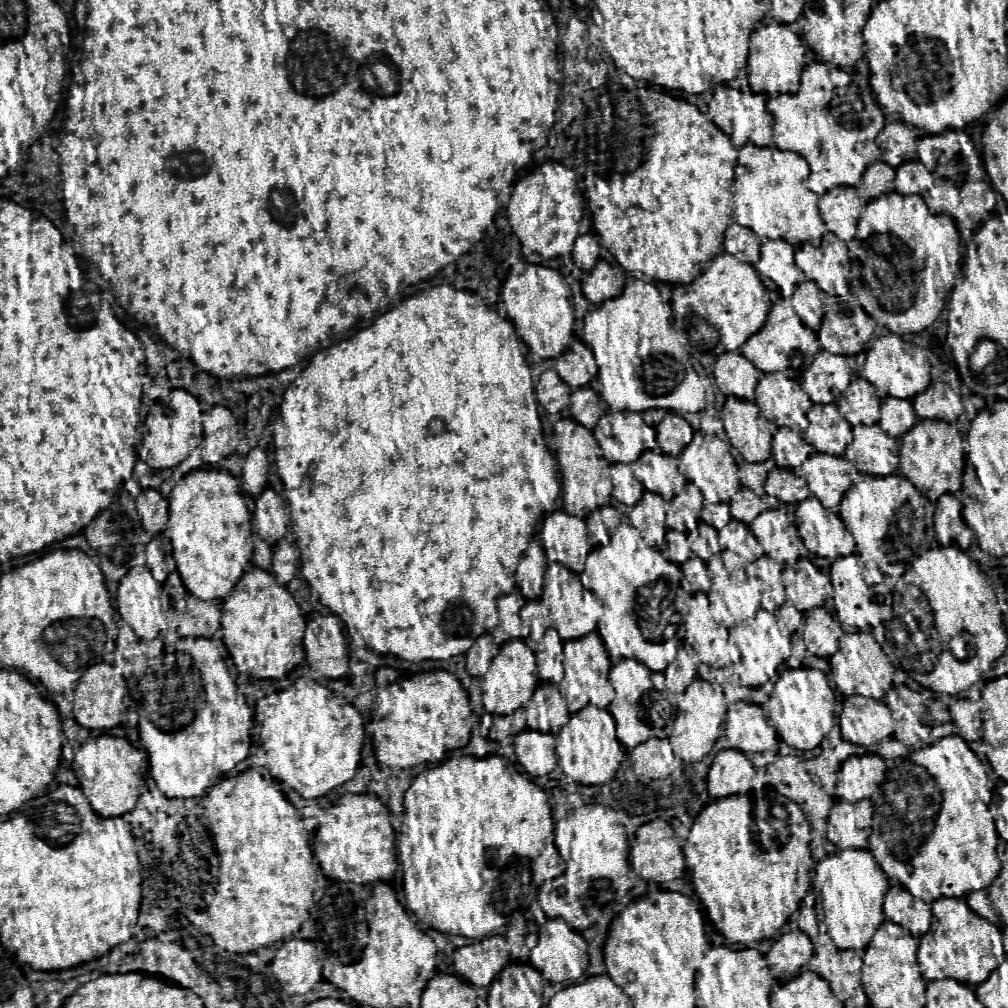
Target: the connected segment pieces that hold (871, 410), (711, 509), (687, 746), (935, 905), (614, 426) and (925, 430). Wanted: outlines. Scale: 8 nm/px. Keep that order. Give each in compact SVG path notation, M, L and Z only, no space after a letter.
M865 379L849 383L839 399L839 415L851 425L877 425L879 423L879 397L875 387Z
M711 501L703 503L703 523L705 525L715 527L719 531L729 521L731 521L731 513L729 513L729 505L727 503L711 503Z
M695 679L689 689L683 693L677 719L671 727L671 733L667 737L667 743L671 743L673 753L685 761L685 763L697 763L701 761L717 741L717 737L723 731L723 719L725 719L727 707L723 701L721 689L715 689L713 685L705 683L703 679Z
M935 899L931 903L931 913L931 931L921 939L917 949L921 975L927 981L955 979L969 987L985 983L987 975L991 975L991 971L995 971L995 967L1005 961L1001 929L975 915L969 905L959 899Z
M635 411L603 415L593 435L609 463L633 463L643 451L655 449L655 431Z
M921 419L903 439L899 449L901 475L929 499L957 495L963 487L963 439L941 421Z

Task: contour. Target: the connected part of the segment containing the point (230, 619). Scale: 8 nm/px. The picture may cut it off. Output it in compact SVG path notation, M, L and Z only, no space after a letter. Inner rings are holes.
M251 567L227 595L221 615L221 631L227 651L241 675L257 679L279 679L287 675L299 661L299 645L305 631L305 621L299 615L289 593L273 583L267 571Z

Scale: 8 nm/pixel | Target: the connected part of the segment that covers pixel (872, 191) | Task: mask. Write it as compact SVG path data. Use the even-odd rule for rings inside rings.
M879 159L865 171L865 175L863 175L861 183L855 187L855 191L859 191L859 197L863 201L869 201L869 199L875 199L875 197L891 191L893 181L895 181L895 169Z

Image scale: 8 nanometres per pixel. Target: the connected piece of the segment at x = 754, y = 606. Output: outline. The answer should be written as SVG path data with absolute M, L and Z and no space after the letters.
M723 551L721 555L713 557L709 563L709 575L711 575L711 591L707 593L709 603L711 603L711 617L731 629L731 627L743 627L743 623L751 623L755 619L757 611L761 609L761 599L763 599L763 583L757 575L757 565L745 561L743 557Z

